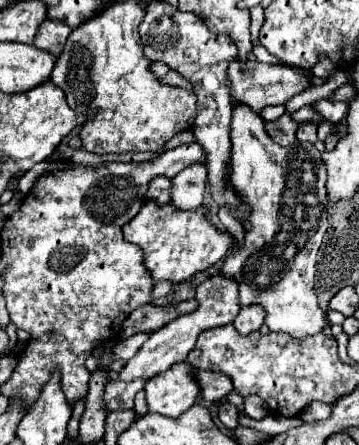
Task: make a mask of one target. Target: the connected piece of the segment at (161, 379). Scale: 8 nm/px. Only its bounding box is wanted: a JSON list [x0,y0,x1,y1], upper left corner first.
[145,363,199,417]

